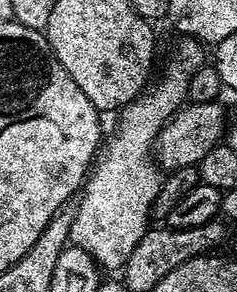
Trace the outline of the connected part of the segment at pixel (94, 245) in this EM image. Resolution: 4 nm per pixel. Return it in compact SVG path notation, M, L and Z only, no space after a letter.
M195 40L184 42L187 43L180 48L179 55L171 62L171 78L161 79L155 87L152 85L134 102L122 107L118 115L119 127L112 138L110 135L106 139L105 149L90 171L85 189L75 206L70 245L79 246L85 252L89 252L96 265L104 271L122 271L133 248L137 248L141 236L145 236L149 228L151 206L157 200L161 181L161 170L153 157L155 140L163 125L184 105L188 97L188 79L201 62L200 43Z

